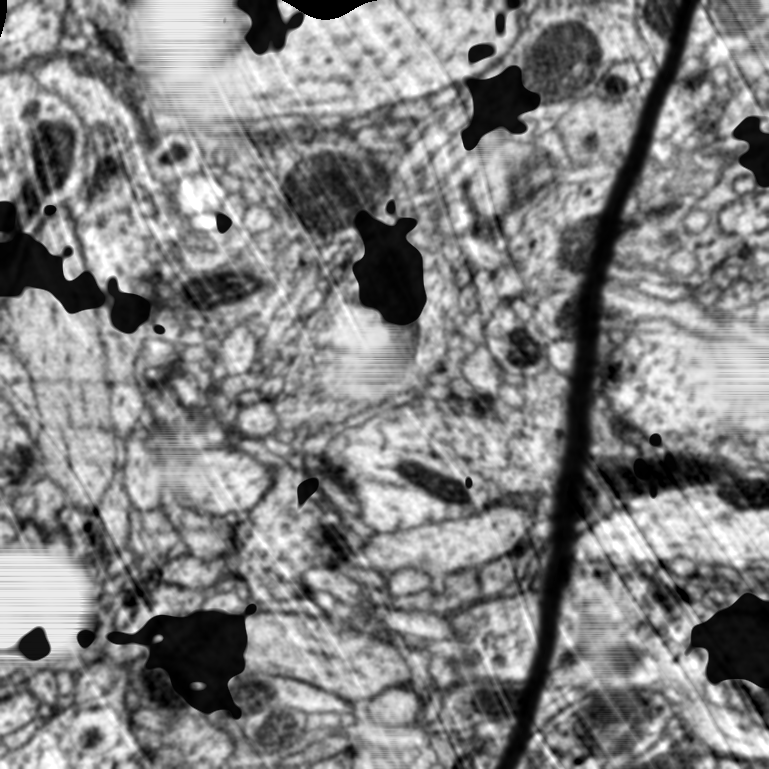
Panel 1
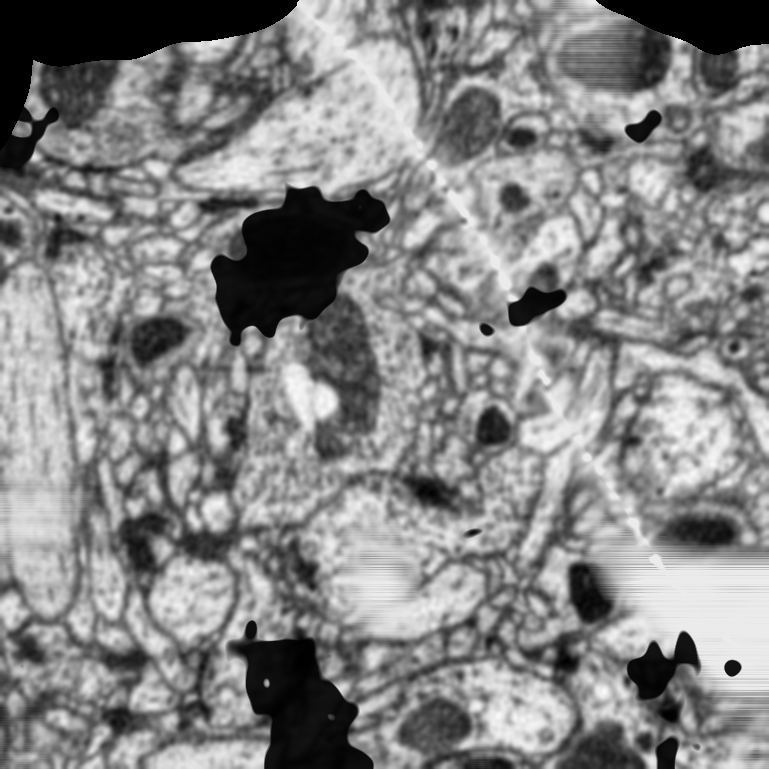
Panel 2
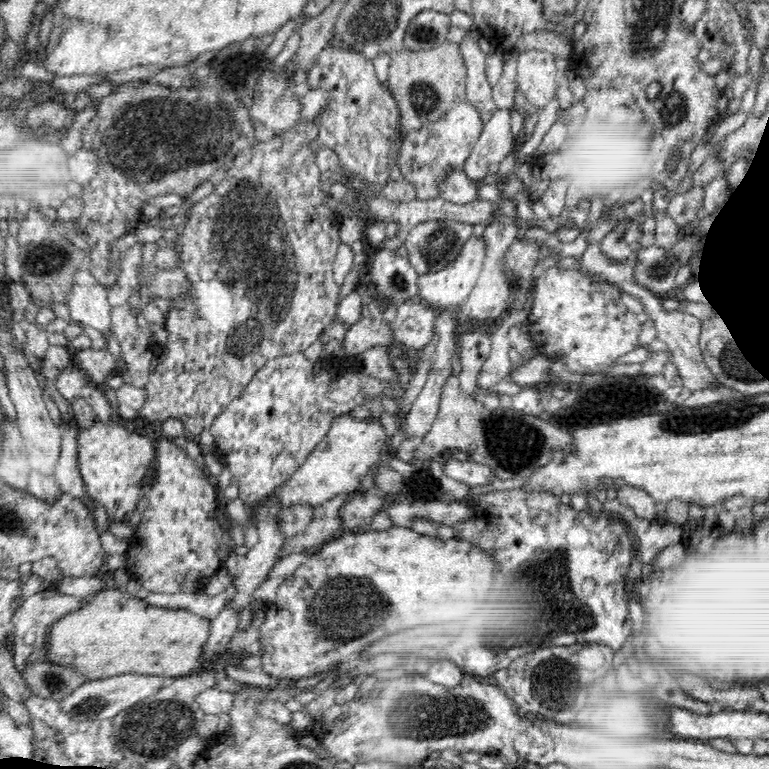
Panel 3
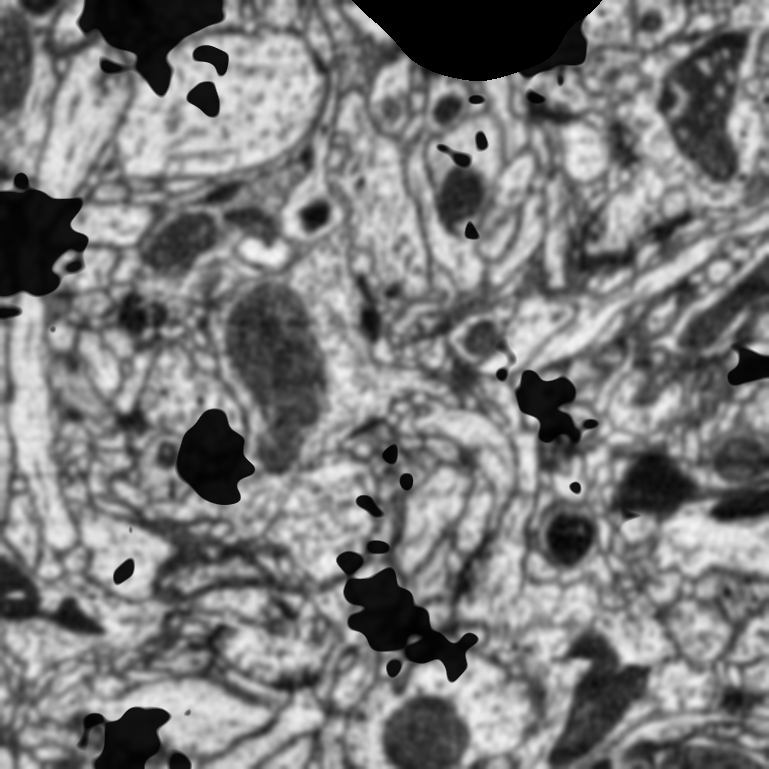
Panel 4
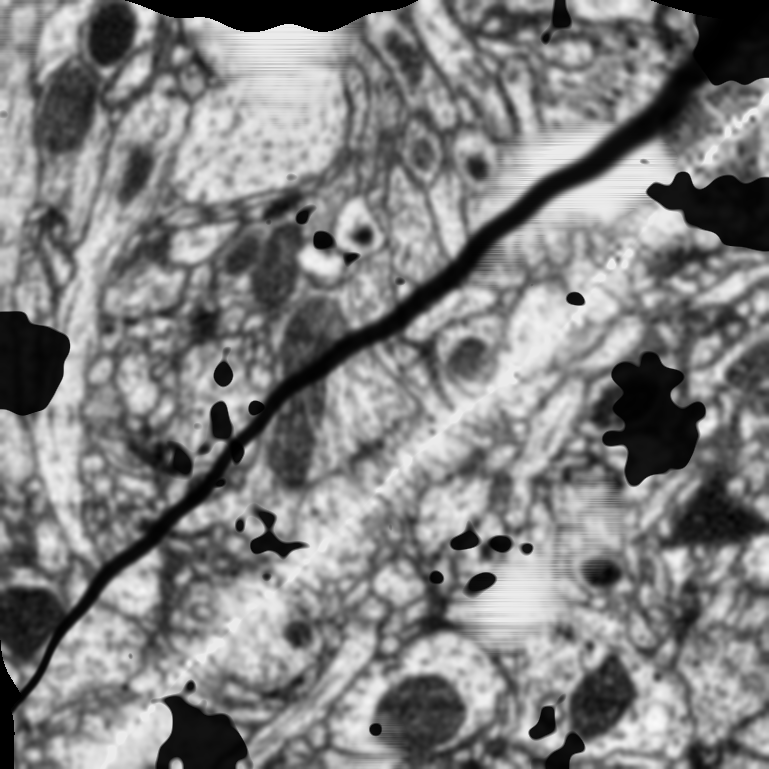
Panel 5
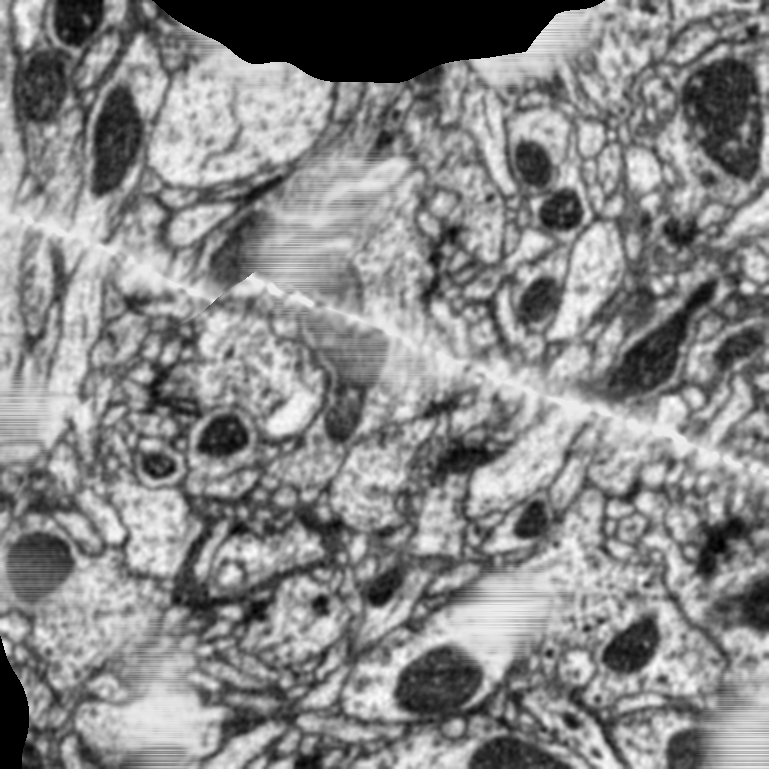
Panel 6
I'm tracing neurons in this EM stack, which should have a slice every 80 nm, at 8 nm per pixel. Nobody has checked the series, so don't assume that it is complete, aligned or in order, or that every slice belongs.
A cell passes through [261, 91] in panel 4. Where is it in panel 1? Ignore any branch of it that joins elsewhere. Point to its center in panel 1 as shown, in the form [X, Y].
[395, 33]

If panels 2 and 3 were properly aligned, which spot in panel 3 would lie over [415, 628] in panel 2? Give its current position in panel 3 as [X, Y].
[305, 503]

